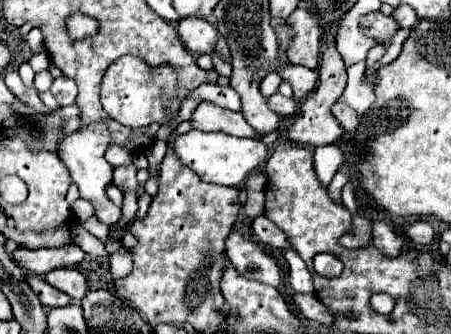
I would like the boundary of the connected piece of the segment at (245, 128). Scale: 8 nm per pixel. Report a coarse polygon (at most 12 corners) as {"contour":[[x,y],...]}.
{"contour":[[200,102],[192,126],[202,132],[250,136],[266,144],[278,140],[278,132],[256,134],[240,112]]}

